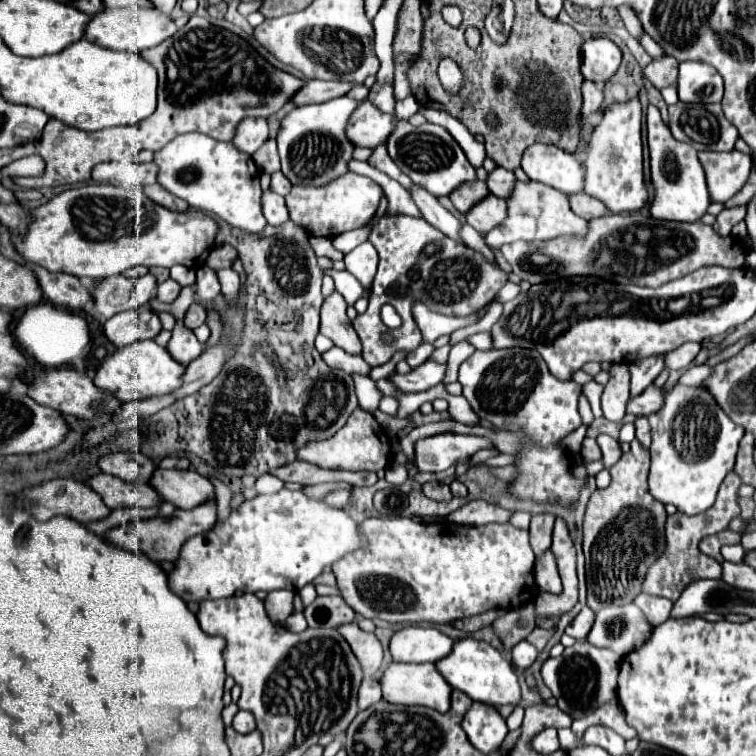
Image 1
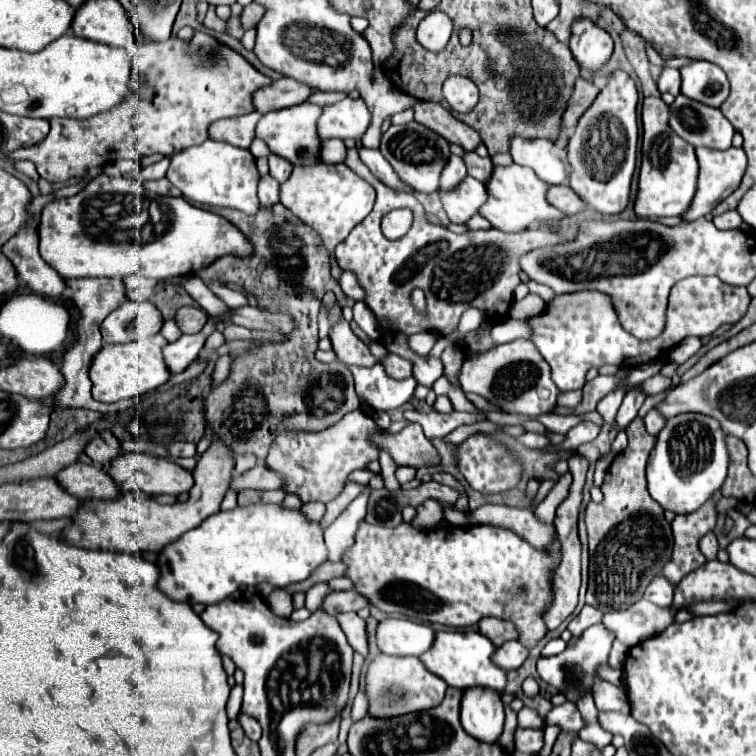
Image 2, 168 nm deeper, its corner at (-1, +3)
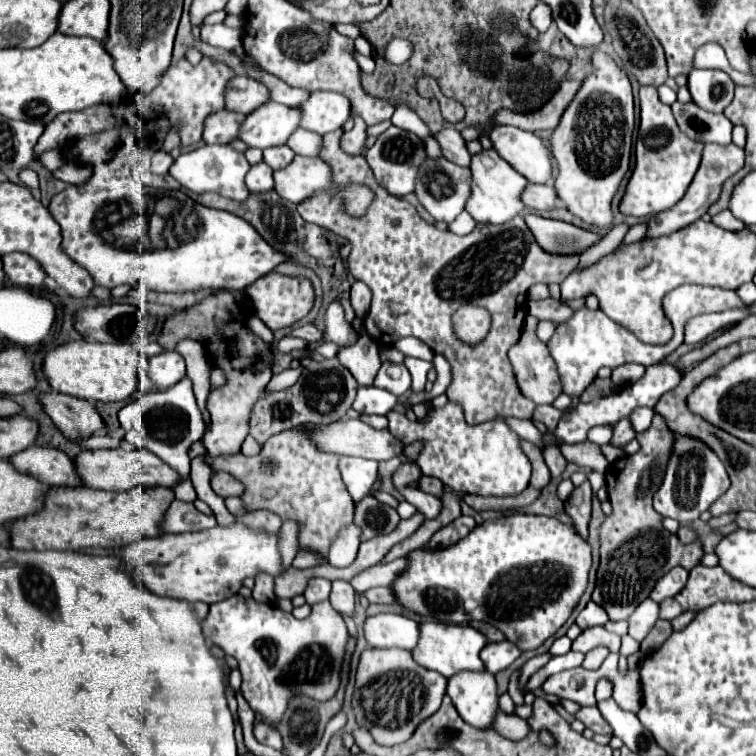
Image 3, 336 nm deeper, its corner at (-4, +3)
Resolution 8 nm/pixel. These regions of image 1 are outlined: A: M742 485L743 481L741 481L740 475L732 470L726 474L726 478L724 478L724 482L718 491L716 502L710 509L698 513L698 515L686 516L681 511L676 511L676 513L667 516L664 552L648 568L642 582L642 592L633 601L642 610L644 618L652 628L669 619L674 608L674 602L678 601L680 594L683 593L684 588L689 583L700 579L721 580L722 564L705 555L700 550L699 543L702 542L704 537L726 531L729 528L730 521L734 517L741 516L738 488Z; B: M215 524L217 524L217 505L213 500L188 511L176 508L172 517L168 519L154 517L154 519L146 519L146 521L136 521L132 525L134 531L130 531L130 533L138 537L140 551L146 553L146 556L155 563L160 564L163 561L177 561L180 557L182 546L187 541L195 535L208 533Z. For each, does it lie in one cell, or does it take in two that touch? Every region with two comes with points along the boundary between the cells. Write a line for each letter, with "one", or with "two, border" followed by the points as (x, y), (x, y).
A: two, border (642, 592), (664, 597), (673, 602)
B: one

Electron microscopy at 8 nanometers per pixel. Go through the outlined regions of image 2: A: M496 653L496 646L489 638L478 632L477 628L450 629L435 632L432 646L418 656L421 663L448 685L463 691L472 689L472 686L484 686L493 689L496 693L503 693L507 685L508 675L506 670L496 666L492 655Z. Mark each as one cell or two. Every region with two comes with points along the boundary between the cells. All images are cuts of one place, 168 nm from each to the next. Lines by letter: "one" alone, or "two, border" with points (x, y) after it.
A: one

